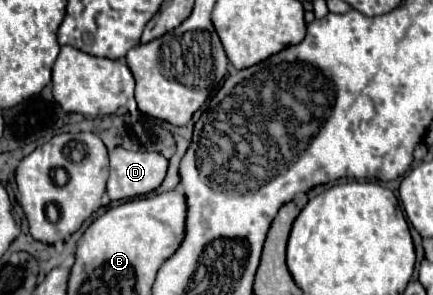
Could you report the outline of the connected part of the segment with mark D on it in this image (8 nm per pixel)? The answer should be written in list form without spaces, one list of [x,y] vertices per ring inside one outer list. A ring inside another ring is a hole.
[[[115,148],[109,152],[111,172],[107,194],[115,200],[127,200],[157,190],[167,174],[167,158],[159,152],[133,152]]]

